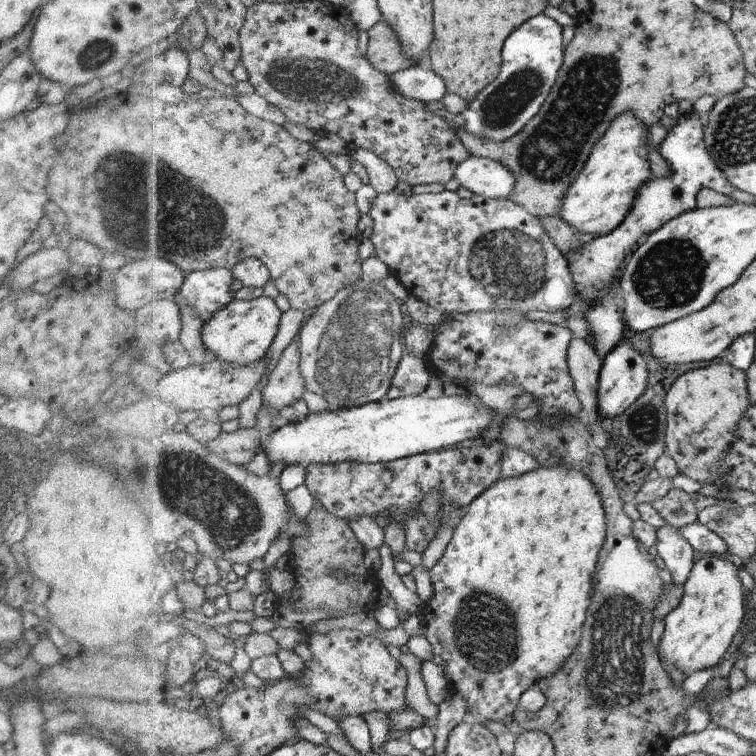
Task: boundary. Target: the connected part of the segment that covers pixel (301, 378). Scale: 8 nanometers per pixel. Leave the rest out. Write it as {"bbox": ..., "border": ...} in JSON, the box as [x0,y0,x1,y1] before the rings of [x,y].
{"bbox":[265,339,307,412],"border":[[[300,339],[294,341],[284,353],[280,364],[272,373],[265,388],[265,404],[273,412],[294,406],[307,393],[307,378],[302,372],[303,352]]]}

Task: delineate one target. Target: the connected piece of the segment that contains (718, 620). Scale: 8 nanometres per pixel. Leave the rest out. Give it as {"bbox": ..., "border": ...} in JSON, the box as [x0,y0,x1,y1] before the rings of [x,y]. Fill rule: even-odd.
{"bbox":[658,555,744,676],"border":[[[705,555],[698,560],[683,584],[679,605],[663,618],[665,629],[658,651],[666,669],[668,665],[676,667],[687,676],[720,664],[734,634],[742,626],[744,607],[744,588],[738,580],[738,568],[718,555]]]}

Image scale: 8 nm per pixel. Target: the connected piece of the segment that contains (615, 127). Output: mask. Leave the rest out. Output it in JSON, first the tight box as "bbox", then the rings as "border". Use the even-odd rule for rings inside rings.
{"bbox":[558,113,652,238],"border":[[[632,113],[619,115],[592,147],[583,170],[567,188],[558,216],[584,234],[584,238],[607,235],[614,231],[627,218],[638,194],[638,188],[652,178],[646,160],[646,136],[648,130],[644,128],[644,123],[639,117]]]}

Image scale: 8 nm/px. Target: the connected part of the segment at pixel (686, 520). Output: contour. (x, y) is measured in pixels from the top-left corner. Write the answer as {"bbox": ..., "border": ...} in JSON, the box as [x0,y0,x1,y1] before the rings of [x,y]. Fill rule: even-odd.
{"bbox":[652,487,697,529],"border":[[[673,487],[668,494],[655,500],[652,506],[667,523],[676,528],[681,529],[697,522],[696,506],[690,495],[682,489]]]}

